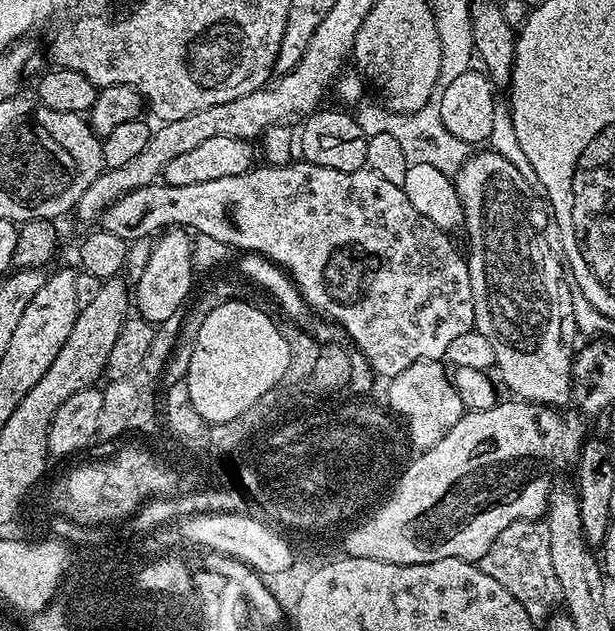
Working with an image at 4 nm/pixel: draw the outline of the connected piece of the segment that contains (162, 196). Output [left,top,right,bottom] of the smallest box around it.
[98,160,476,377]

